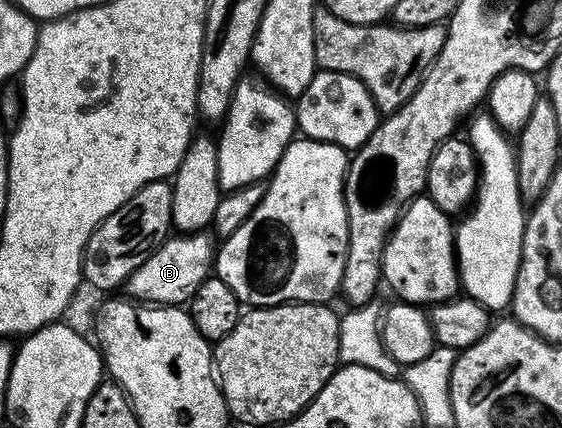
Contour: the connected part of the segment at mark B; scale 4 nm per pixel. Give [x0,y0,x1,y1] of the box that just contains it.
[124,231,216,307]

